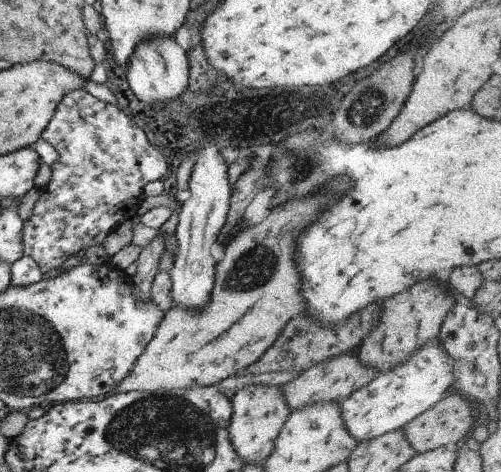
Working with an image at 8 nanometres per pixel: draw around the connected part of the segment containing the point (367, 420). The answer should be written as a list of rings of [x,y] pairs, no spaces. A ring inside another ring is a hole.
[[[438,338],[429,340],[423,348],[415,350],[401,364],[378,373],[369,384],[357,388],[353,394],[339,402],[341,420],[345,430],[357,443],[365,442],[387,432],[401,429],[404,424],[440,401],[453,384],[453,359],[441,348]]]

